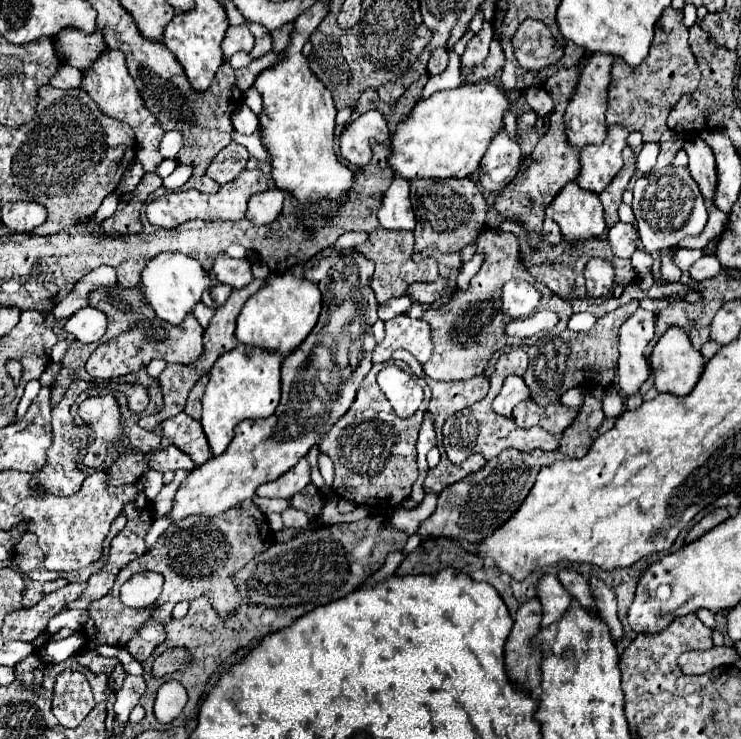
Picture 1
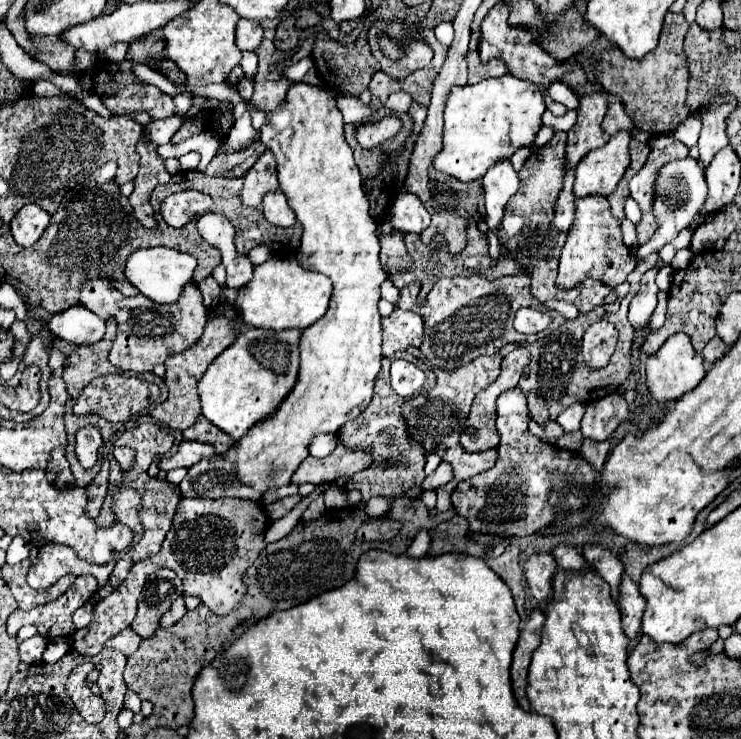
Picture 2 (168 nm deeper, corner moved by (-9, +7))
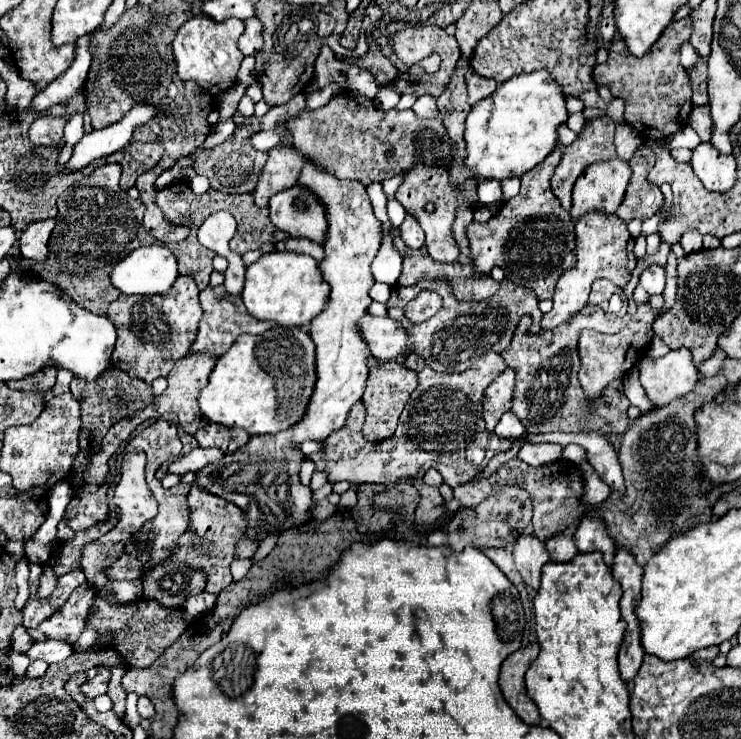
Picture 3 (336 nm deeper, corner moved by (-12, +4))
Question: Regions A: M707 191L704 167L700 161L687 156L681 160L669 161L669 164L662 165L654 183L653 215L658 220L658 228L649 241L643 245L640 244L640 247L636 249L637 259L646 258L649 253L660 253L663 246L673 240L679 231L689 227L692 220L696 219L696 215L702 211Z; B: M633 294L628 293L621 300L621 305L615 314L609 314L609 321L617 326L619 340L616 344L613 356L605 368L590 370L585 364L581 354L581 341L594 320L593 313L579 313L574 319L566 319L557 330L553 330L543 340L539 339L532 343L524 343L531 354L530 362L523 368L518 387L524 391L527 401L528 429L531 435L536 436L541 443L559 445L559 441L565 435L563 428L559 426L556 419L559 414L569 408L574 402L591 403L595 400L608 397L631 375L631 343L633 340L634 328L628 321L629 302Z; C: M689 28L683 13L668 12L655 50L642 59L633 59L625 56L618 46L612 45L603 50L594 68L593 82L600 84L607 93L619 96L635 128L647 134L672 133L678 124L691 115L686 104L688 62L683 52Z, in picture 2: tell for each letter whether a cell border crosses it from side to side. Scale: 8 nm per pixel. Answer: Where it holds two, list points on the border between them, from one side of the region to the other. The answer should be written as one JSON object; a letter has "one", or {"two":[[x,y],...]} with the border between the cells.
{"A":"one","B":{"two":[[530,420],[532,419],[538,425],[542,425],[549,420],[555,421]]},"C":"one"}

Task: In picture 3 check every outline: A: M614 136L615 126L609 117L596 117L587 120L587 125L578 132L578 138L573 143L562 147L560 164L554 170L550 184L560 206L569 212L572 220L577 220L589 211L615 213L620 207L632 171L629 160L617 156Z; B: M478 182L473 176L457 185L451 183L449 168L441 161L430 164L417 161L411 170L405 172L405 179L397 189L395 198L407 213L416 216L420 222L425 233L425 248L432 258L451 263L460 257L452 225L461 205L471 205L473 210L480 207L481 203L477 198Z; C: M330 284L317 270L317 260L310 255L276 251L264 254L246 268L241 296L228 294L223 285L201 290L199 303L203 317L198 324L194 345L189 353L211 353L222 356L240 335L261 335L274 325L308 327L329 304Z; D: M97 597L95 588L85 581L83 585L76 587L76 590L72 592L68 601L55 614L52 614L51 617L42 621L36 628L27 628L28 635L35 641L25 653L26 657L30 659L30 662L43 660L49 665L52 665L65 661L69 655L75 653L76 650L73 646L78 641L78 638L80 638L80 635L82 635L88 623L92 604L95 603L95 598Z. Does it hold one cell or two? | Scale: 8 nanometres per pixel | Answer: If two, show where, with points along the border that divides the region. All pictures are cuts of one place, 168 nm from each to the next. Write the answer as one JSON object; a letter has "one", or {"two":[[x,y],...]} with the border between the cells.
{"A":{"two":[[616,156],[592,162],[575,179],[571,190],[569,212]]},"B":"one","C":{"two":[[241,296],[243,305],[249,314],[261,321],[271,321],[274,324]]},"D":{"two":[[35,642],[56,639],[73,645]]}}

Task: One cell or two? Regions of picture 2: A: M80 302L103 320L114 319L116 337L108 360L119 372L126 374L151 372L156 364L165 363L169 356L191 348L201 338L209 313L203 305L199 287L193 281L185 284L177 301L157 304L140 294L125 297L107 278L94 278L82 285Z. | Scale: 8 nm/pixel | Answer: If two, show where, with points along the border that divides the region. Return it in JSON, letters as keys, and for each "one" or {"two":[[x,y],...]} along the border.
{"A":"one"}

